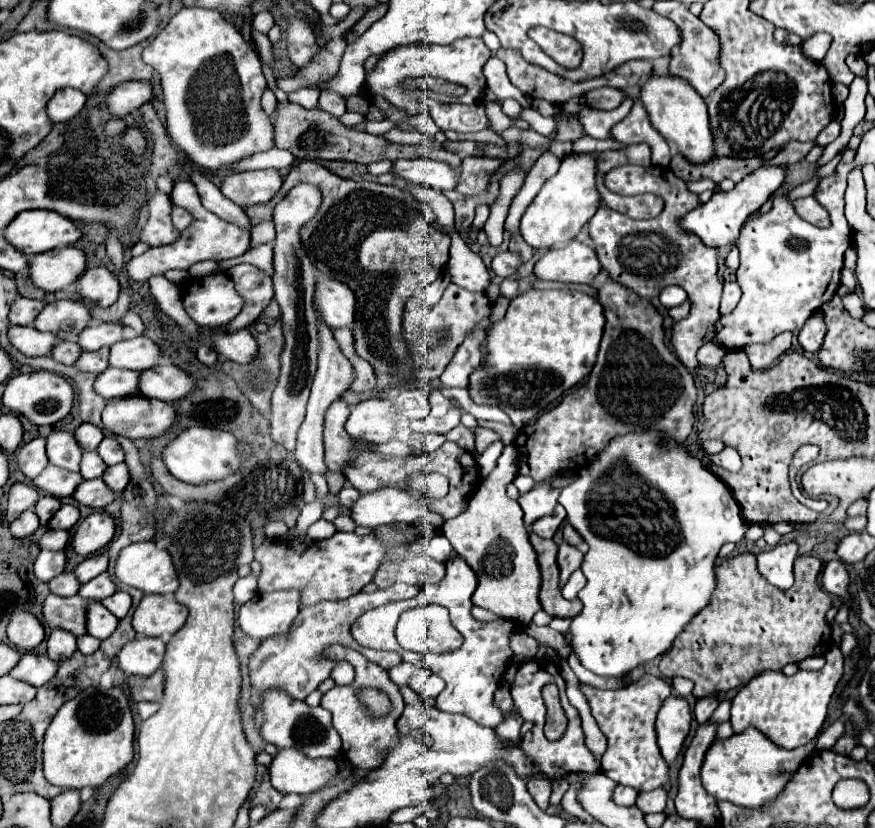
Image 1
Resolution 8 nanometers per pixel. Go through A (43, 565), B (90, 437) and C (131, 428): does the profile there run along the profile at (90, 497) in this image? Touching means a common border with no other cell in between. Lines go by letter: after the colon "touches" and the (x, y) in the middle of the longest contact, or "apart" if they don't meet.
A: apart
B: apart
C: apart

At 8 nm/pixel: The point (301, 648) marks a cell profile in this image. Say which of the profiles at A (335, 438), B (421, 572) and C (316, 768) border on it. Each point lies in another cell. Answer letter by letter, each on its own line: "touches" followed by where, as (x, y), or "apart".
A: apart
B: touches (409, 583)
C: apart

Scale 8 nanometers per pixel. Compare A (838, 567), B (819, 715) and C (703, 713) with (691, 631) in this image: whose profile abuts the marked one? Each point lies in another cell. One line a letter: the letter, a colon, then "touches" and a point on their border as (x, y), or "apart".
A: touches (820, 582)
B: touches (759, 674)
C: touches (709, 693)

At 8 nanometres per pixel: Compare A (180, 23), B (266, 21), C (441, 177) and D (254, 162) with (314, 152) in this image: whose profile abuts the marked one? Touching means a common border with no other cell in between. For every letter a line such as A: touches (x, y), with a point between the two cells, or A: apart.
A: touches (274, 130)
B: apart
C: touches (428, 158)
D: touches (288, 150)

